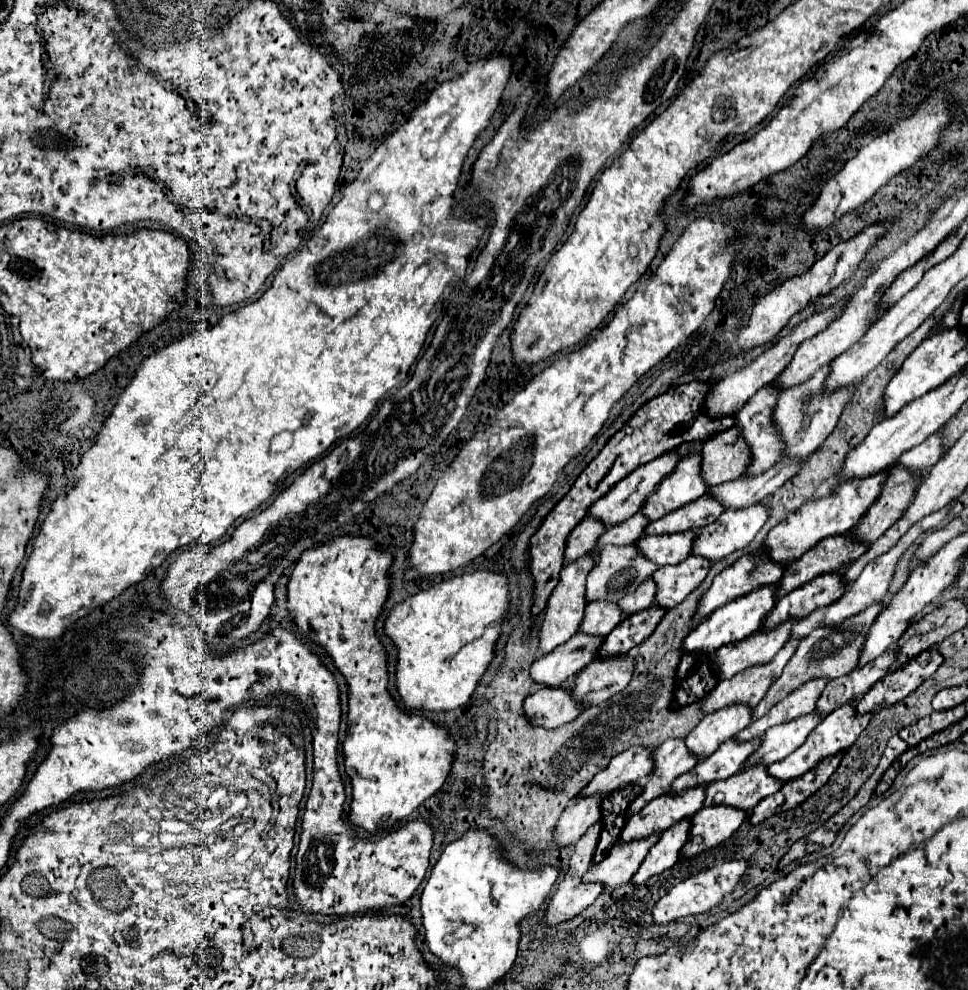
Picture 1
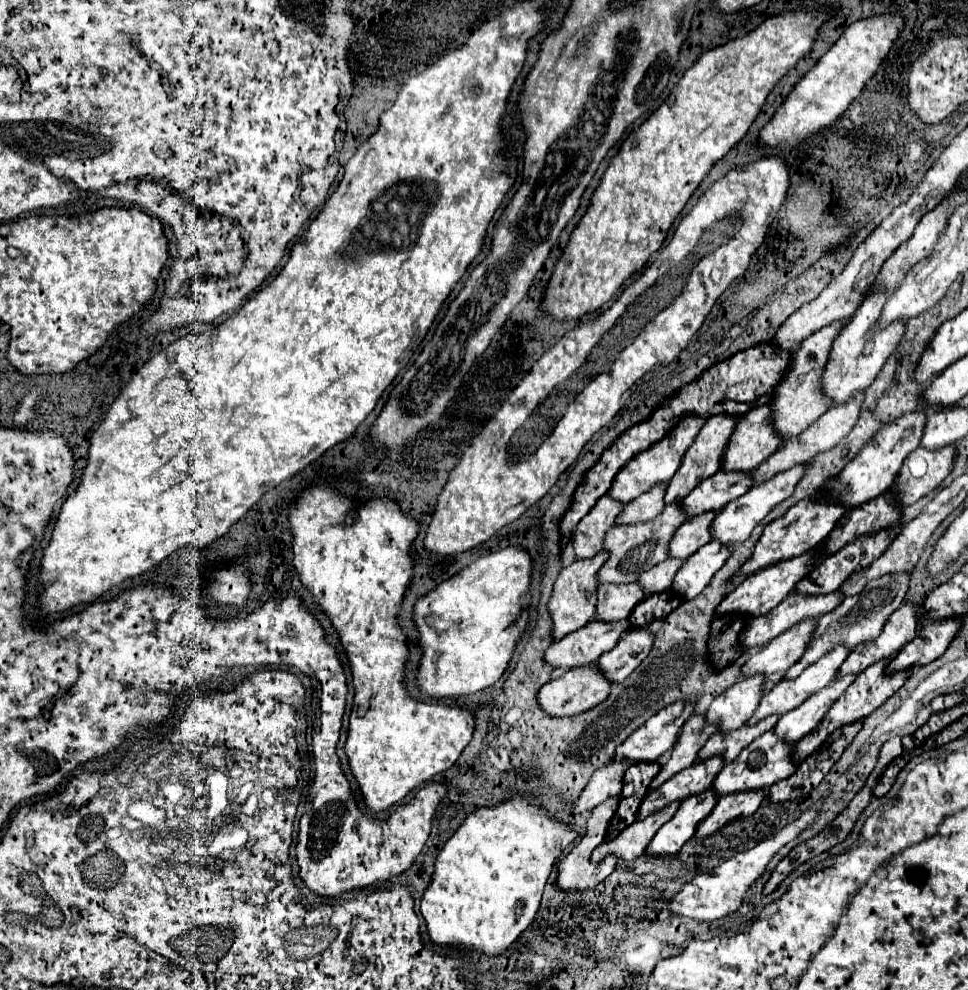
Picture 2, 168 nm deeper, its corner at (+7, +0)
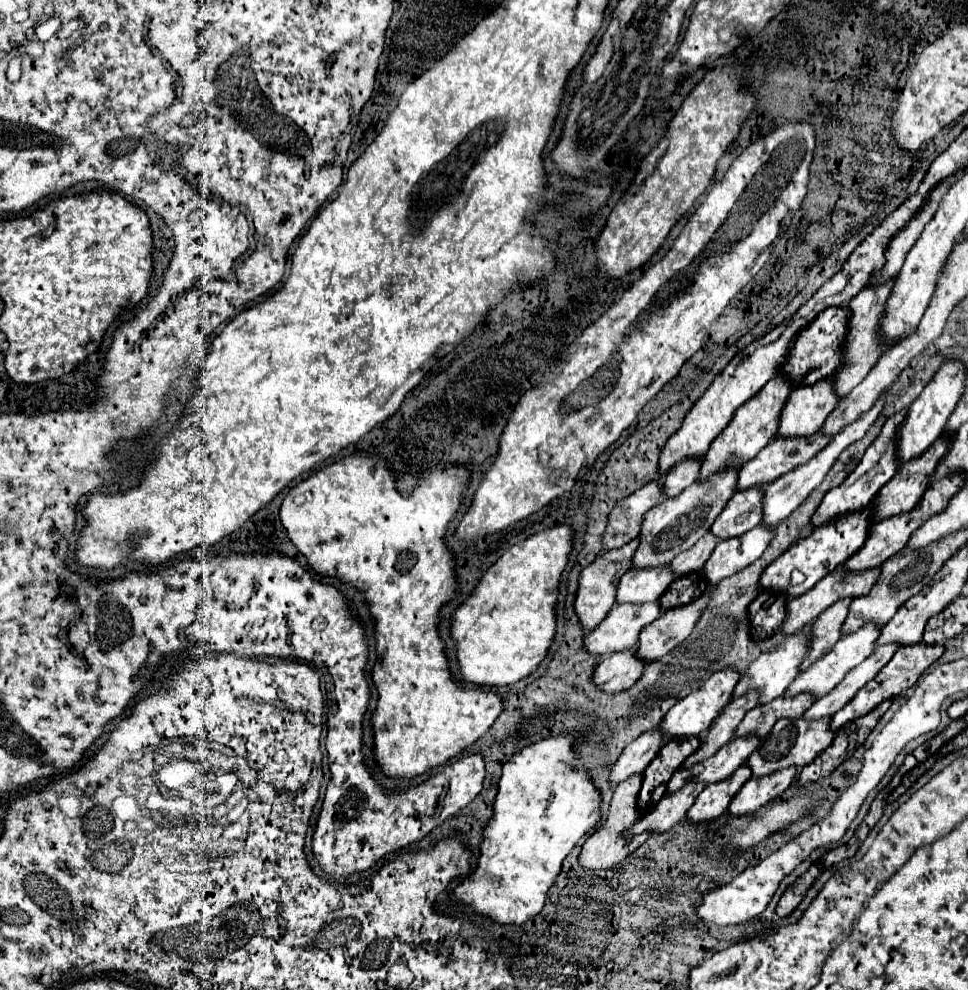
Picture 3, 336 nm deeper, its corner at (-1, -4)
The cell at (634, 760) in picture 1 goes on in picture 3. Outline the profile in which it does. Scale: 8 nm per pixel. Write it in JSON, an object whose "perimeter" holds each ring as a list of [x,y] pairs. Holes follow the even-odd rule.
{"perimeter":[[[724,669],[714,673],[698,691],[686,695],[682,701],[678,701],[662,719],[660,723],[660,731],[664,735],[668,735],[670,739],[682,739],[682,737],[698,737],[700,733],[706,733],[708,727],[712,725],[714,717],[720,713],[720,709],[724,705],[730,703],[730,695],[734,691],[734,685],[738,683],[740,675],[732,669]]]}

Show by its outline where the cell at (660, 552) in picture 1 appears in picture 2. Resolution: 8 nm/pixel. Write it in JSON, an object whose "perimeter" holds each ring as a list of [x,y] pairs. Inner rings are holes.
{"perimeter":[[[708,511],[708,513],[702,513],[702,515],[690,517],[672,537],[672,541],[670,541],[670,557],[688,559],[702,545],[710,543],[712,541],[710,525],[712,525],[716,513],[718,511]]]}

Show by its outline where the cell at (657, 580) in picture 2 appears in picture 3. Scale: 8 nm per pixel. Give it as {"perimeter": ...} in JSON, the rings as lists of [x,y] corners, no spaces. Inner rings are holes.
{"perimeter":[[[706,533],[692,549],[676,555],[674,561],[670,563],[670,567],[674,569],[674,577],[680,577],[682,573],[700,571],[702,565],[708,561],[710,553],[714,551],[714,545],[718,545],[718,539],[714,539],[710,533]]]}

